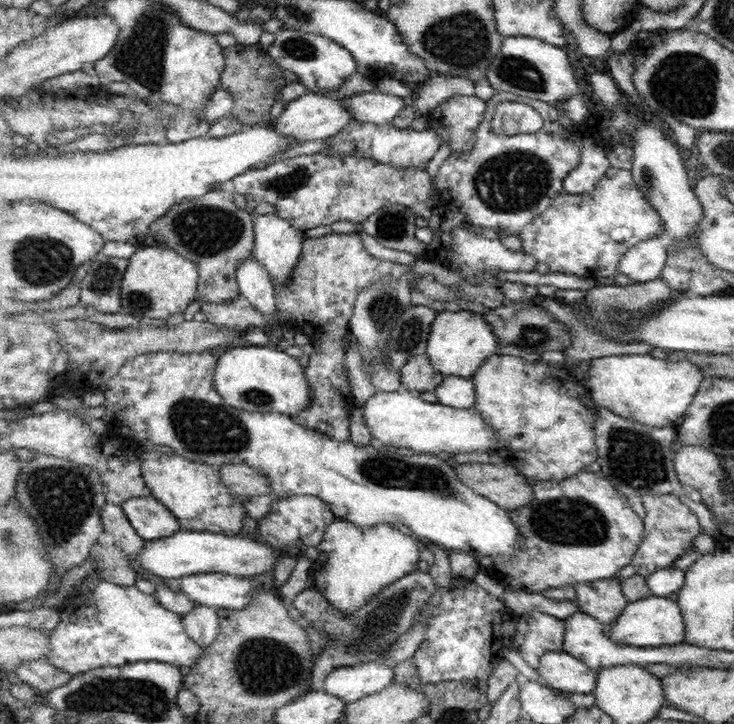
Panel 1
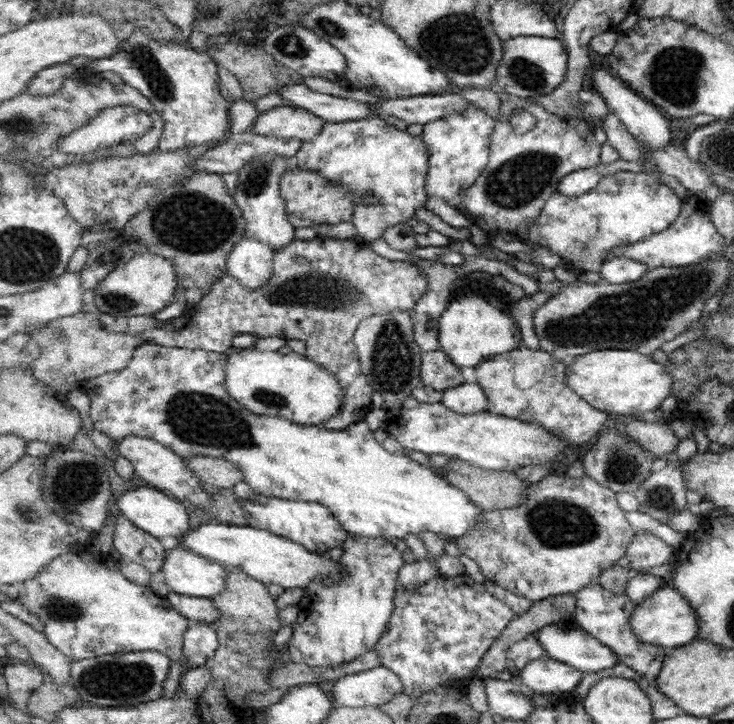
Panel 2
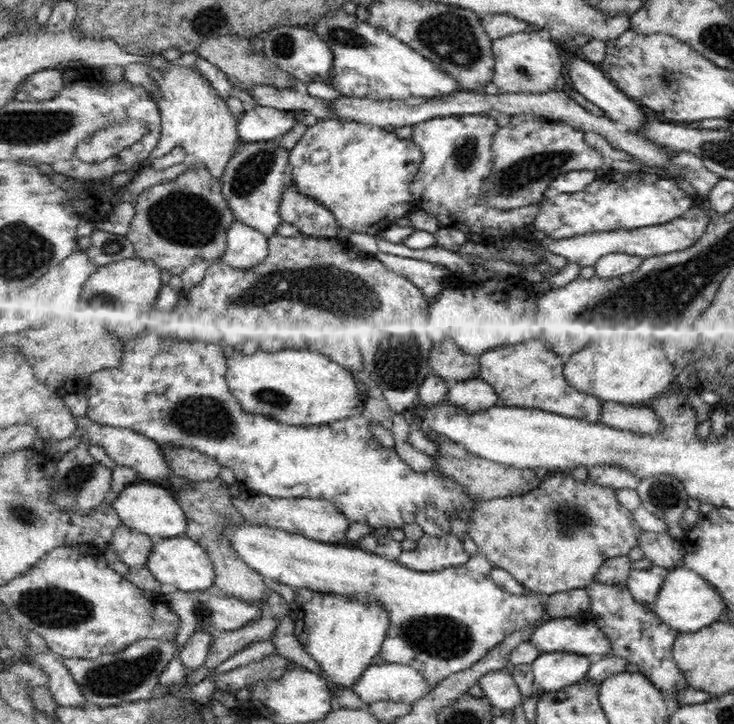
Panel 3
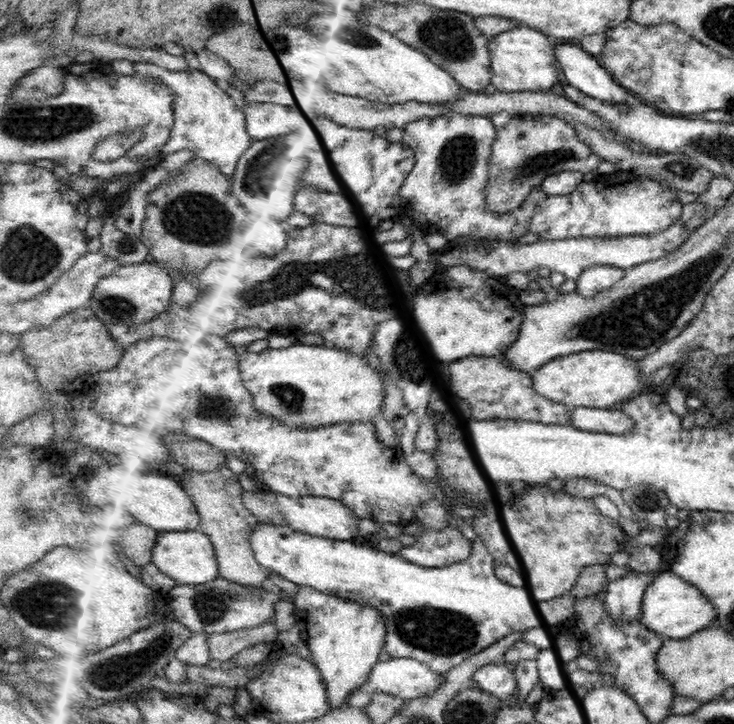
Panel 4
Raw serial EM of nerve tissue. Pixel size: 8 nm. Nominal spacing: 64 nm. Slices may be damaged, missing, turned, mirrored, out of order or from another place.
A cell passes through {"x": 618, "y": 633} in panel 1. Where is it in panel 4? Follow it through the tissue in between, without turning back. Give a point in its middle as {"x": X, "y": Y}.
{"x": 673, "y": 607}

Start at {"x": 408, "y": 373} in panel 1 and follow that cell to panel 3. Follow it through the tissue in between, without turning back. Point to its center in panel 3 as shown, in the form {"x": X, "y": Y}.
{"x": 453, "y": 365}

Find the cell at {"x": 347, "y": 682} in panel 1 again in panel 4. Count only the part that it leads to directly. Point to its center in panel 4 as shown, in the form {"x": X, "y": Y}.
{"x": 404, "y": 678}

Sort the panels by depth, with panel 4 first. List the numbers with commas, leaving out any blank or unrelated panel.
4, 3, 2, 1

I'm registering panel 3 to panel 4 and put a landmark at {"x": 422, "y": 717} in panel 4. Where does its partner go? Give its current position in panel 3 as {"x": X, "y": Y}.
{"x": 420, "y": 723}

